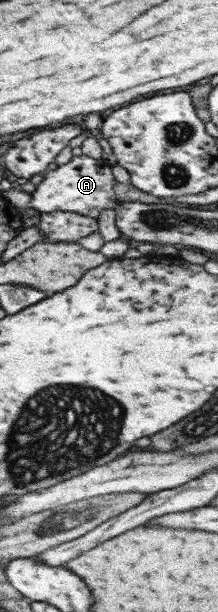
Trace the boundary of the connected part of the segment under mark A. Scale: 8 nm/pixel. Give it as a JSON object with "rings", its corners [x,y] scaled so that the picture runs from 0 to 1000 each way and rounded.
{"rings":[[[376,250],[202,286],[202,292],[142,317],[138,338],[202,348],[326,345],[445,356],[468,342],[523,343],[550,333],[523,315],[532,297],[514,271],[486,260],[427,260]]]}

